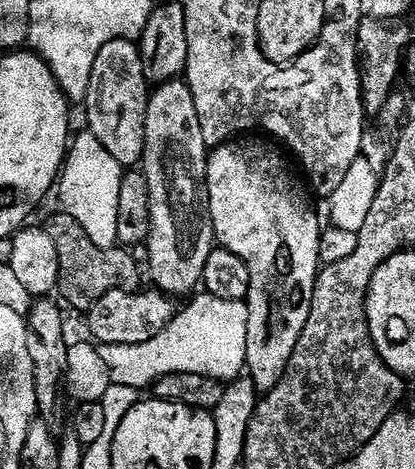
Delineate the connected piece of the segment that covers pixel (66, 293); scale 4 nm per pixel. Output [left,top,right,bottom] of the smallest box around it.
[44,212,136,312]

